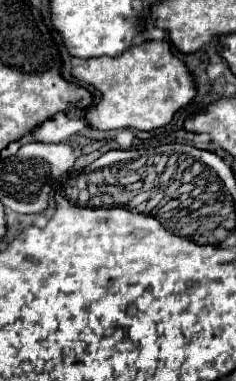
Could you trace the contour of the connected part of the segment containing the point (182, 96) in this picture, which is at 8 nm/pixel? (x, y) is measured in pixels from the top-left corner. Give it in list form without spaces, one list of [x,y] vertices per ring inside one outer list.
[[[144,41],[118,57],[96,57],[72,69],[72,75],[102,93],[98,105],[86,111],[86,119],[100,131],[138,129],[152,131],[172,121],[178,109],[196,97],[196,79],[182,59],[172,53],[168,41]]]

